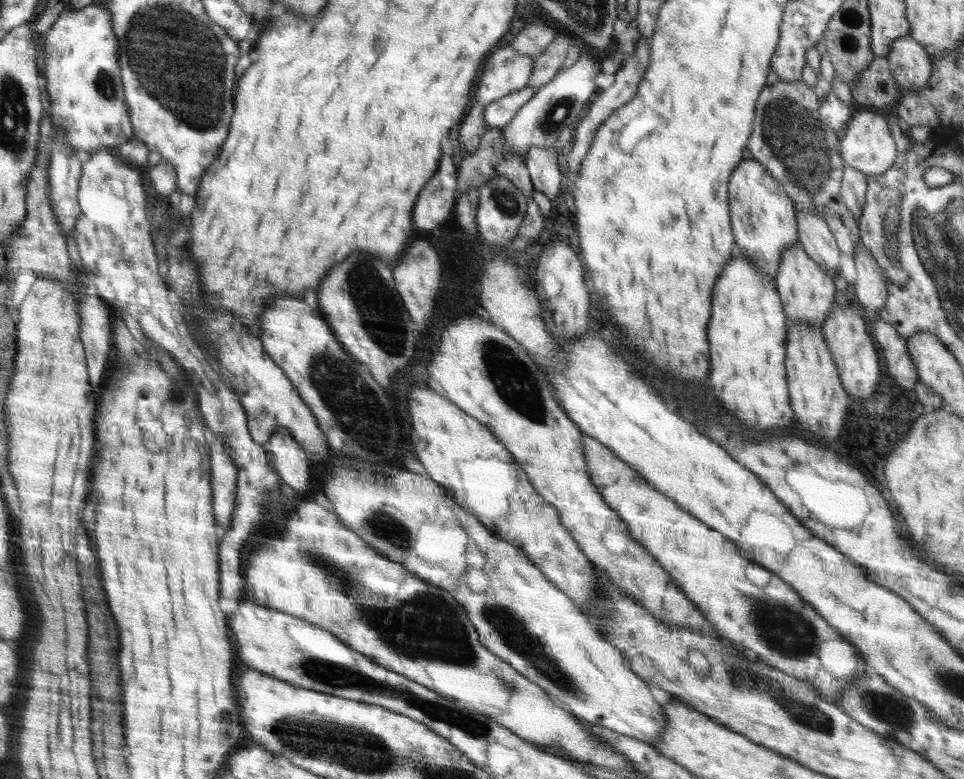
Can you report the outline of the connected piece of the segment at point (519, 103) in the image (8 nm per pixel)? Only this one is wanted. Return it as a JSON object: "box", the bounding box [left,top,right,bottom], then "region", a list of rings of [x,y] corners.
{"box":[484,86,536,129],"region":[[[526,86],[488,104],[488,106],[484,107],[484,124],[486,124],[486,129],[503,129],[516,116],[516,112],[534,96],[534,93],[536,93],[534,88]]]}

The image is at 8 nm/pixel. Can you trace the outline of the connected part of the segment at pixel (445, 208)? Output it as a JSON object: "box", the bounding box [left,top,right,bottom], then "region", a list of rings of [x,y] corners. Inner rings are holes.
{"box":[412,148,459,230],"region":[[[446,148],[434,176],[422,188],[414,204],[412,223],[417,230],[434,229],[448,218],[458,197],[458,173],[459,169]]]}

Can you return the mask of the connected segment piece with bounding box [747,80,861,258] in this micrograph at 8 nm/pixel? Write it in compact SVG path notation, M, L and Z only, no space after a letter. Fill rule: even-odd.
M780 80L775 84L766 84L755 105L753 130L747 142L748 152L752 154L752 159L766 168L770 176L779 182L782 190L792 200L795 210L808 210L820 216L828 224L840 252L853 258L854 252L861 248L861 234L858 221L848 210L840 192L841 180L846 168L839 153L841 133L824 126L824 122L819 117L819 101L816 94L802 80L796 80L796 82Z

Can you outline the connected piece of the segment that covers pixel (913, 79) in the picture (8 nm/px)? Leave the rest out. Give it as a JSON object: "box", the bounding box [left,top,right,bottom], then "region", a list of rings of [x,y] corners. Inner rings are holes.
{"box":[888,36,932,92],"region":[[[906,36],[894,40],[888,64],[892,76],[904,92],[920,92],[928,86],[932,63],[926,50],[914,38]]]}

